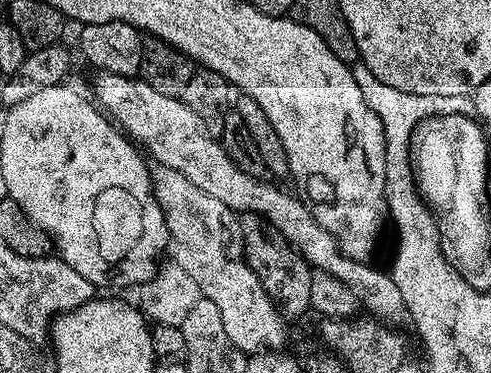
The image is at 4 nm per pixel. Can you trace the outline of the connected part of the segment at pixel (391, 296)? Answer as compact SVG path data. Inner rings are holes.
M105 73L95 76L94 87L98 90L97 102L101 110L123 132L133 136L147 154L156 159L157 164L176 169L176 173L184 173L192 185L204 189L204 193L212 193L216 201L224 201L224 205L235 213L266 218L305 257L311 268L326 271L344 281L351 293L356 295L359 304L376 319L398 325L398 322L407 318L408 312L399 286L389 272L384 273L370 266L372 264L369 262L348 257L339 247L338 239L312 217L309 204L303 198L274 187L273 182L244 173L244 169L237 167L232 157L226 155L221 142L206 132L204 121L200 121L200 117L196 117L196 113L192 113L192 109L188 109L181 98L173 99L152 89L152 85L140 77Z

